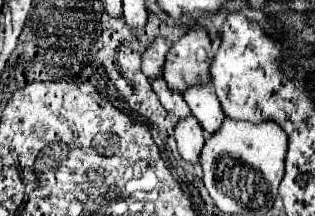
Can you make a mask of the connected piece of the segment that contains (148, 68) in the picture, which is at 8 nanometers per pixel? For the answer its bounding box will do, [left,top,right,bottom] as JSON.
[142,38,170,80]

